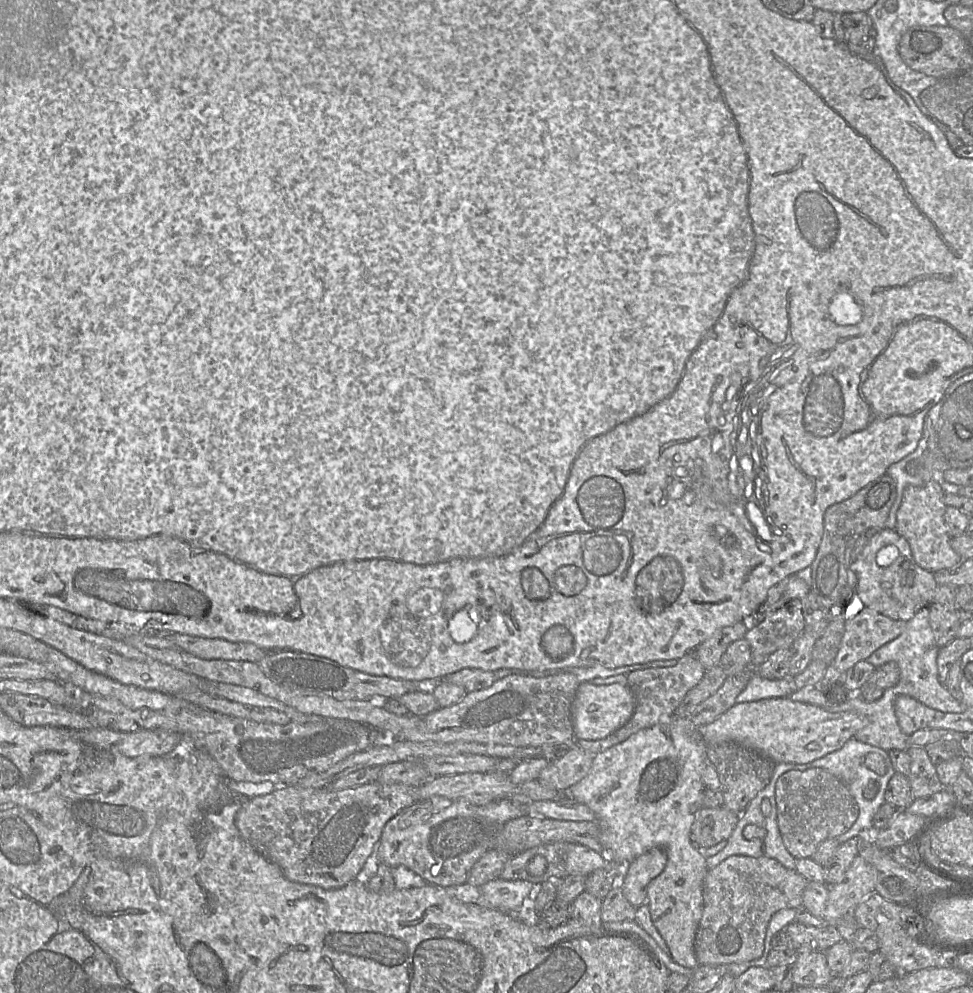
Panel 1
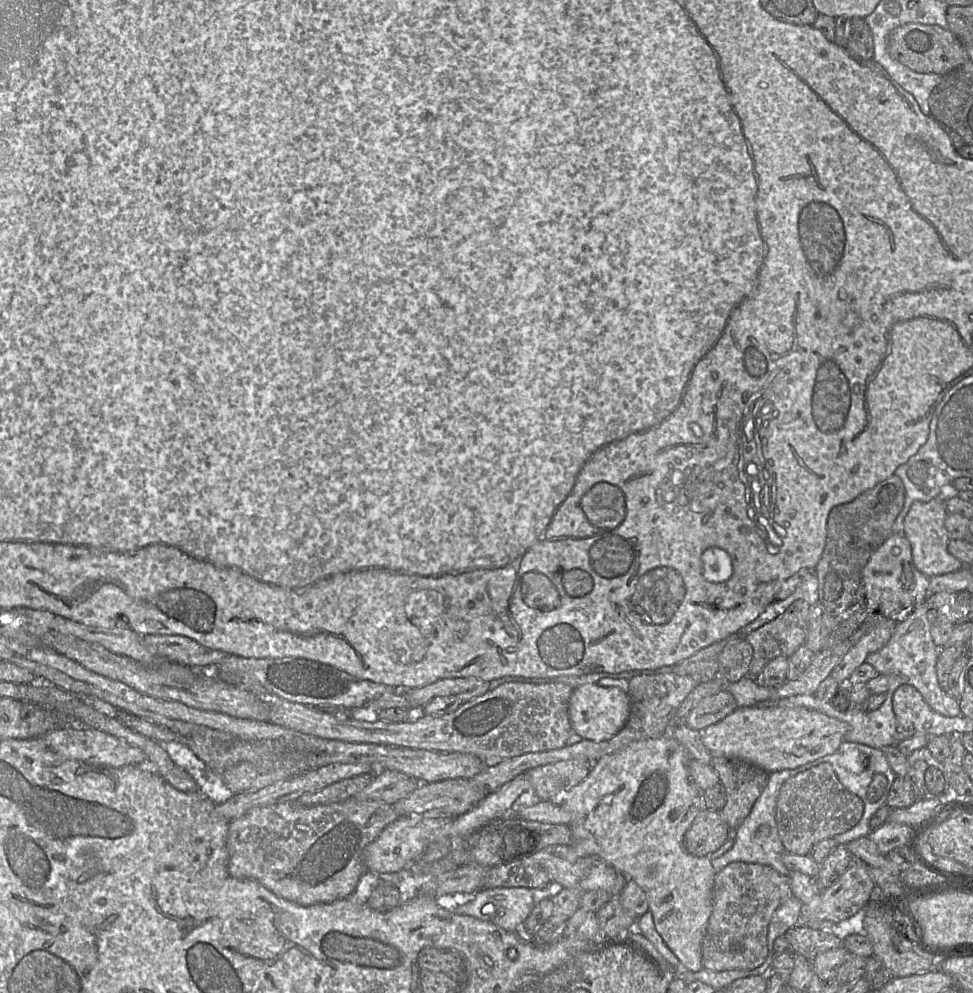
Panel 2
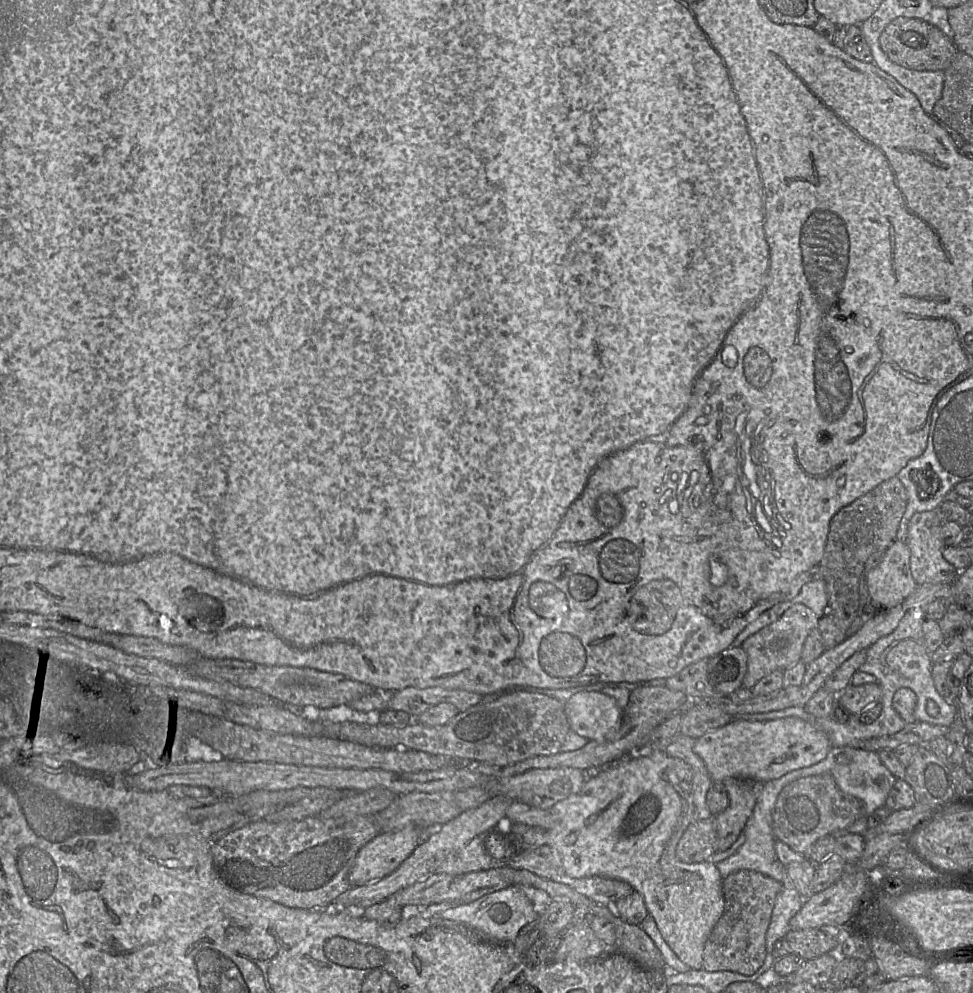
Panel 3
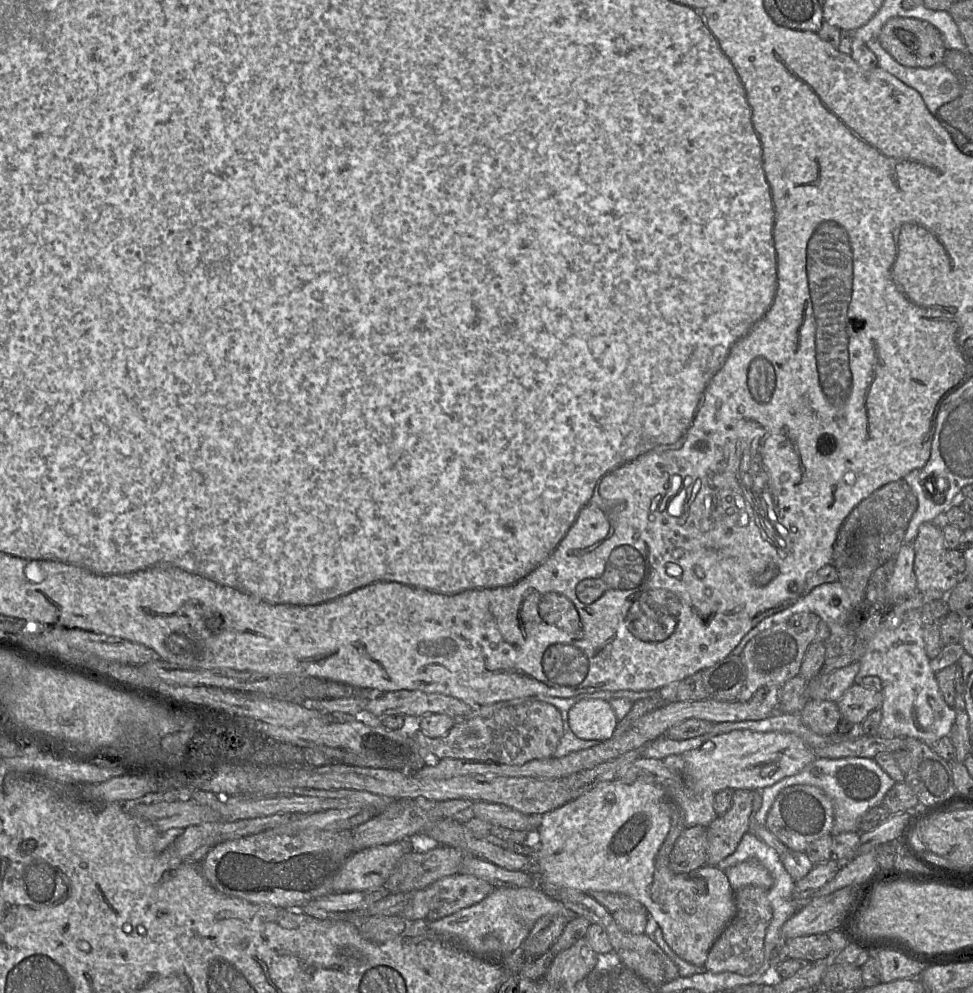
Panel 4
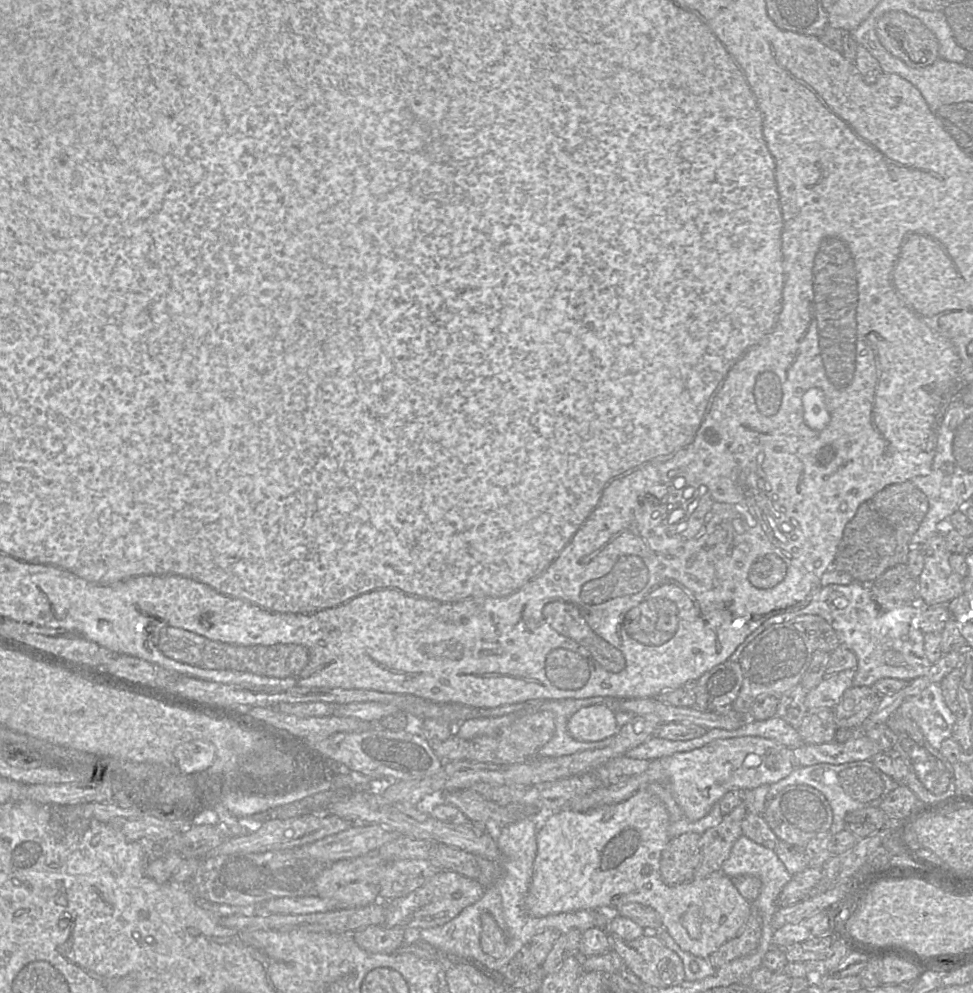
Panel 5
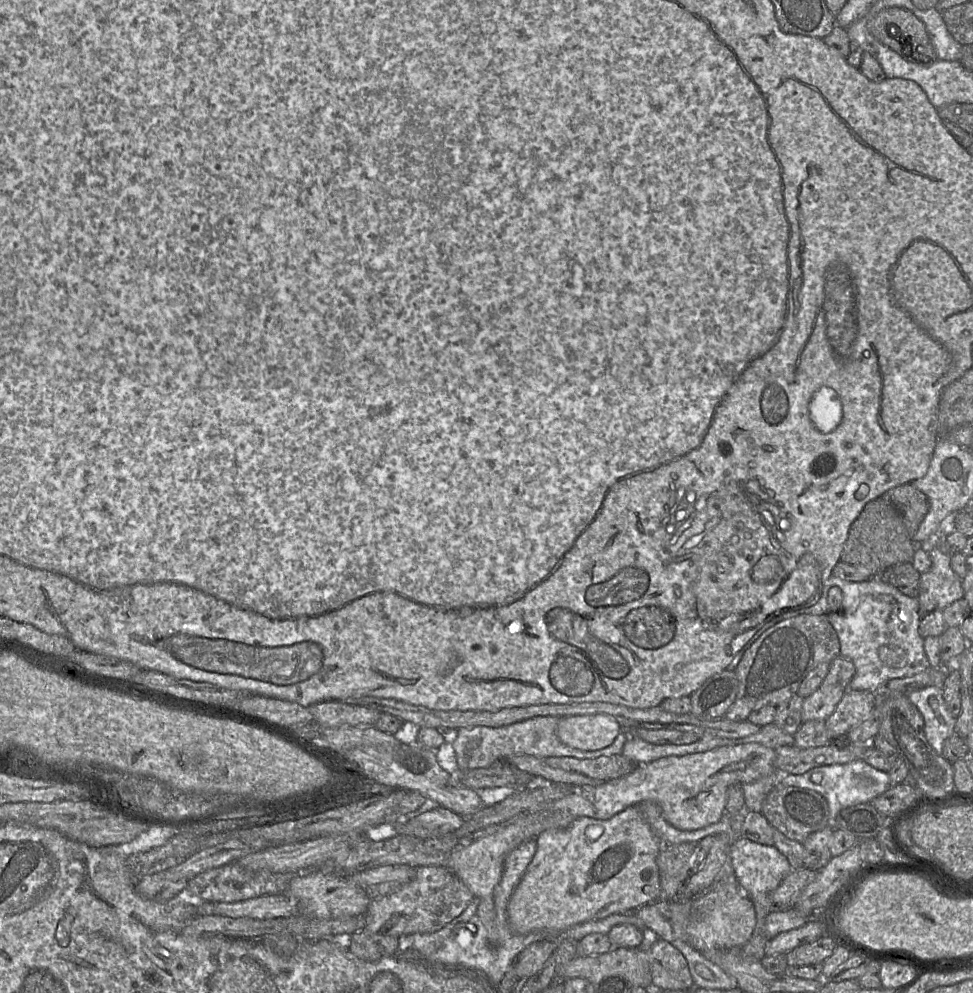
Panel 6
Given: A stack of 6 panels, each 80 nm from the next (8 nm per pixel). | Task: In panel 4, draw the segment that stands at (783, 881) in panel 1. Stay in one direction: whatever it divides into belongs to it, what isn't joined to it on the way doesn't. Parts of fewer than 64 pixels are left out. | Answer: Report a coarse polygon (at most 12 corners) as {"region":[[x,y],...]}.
{"region":[[768,890],[735,891],[736,914],[706,971],[748,976],[764,961],[773,917]]}

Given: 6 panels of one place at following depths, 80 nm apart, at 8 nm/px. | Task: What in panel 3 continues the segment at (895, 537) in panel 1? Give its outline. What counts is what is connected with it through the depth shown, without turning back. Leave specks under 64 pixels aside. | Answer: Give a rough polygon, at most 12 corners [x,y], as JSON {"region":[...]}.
{"region":[[896,540],[867,573],[879,608],[893,608],[918,584],[910,549]]}

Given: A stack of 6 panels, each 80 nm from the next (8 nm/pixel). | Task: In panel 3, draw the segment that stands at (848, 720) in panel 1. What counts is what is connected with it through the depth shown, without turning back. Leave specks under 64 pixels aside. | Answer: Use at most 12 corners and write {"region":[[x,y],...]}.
{"region":[[731,721],[695,741],[714,782],[822,761],[806,721]]}

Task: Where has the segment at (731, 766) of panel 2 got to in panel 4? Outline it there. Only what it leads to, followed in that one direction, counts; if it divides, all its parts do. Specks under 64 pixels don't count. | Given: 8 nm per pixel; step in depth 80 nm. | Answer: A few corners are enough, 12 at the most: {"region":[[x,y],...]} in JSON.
{"region":[[735,790],[707,827],[707,864],[731,855],[749,831],[754,792]]}

